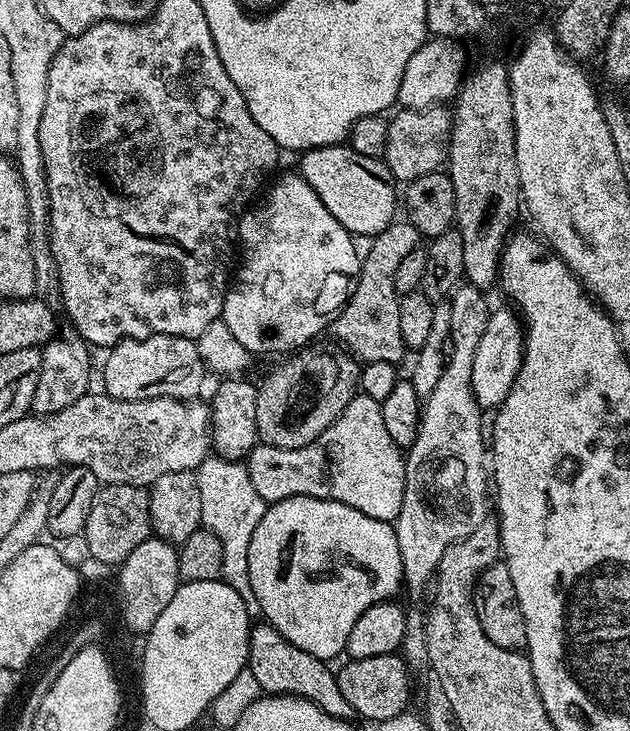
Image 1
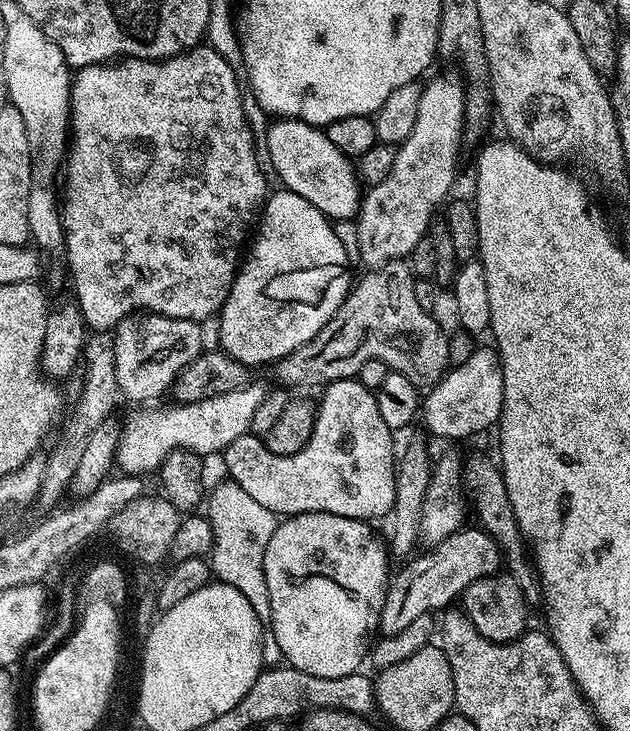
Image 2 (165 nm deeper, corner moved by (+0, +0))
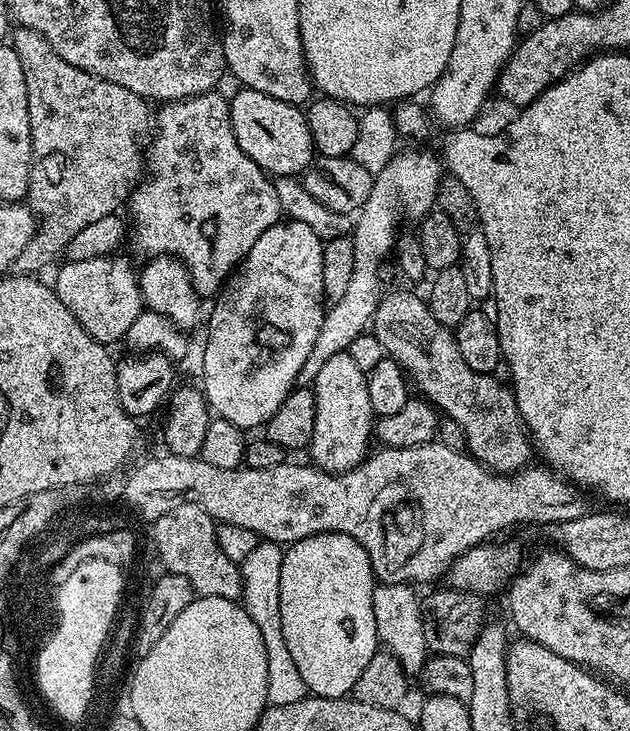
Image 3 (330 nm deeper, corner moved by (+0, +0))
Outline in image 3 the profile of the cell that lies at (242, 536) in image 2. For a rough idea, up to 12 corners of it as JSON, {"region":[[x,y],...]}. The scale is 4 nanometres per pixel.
{"region":[[261,539],[239,561],[242,603],[262,630],[268,704],[309,695],[282,638],[284,548]]}

